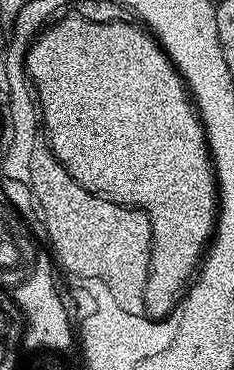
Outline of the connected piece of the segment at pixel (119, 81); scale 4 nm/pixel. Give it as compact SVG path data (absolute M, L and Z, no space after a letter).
M62 16L49 23L29 43L24 54L26 70L38 89L40 105L40 122L44 127L47 143L54 158L88 192L101 198L107 198L121 206L132 206L135 210L142 210L152 224L152 240L150 241L150 263L148 276L144 279L144 296L142 303L147 315L155 320L167 318L176 309L183 295L188 289L188 283L195 277L200 263L208 249L208 243L216 229L216 179L214 164L210 161L210 148L206 144L206 134L202 131L202 120L198 117L197 109L187 91L182 75L179 74L174 63L166 55L165 50L158 45L157 38L151 36L141 25L133 21L114 23L92 23L90 20L75 16Z

